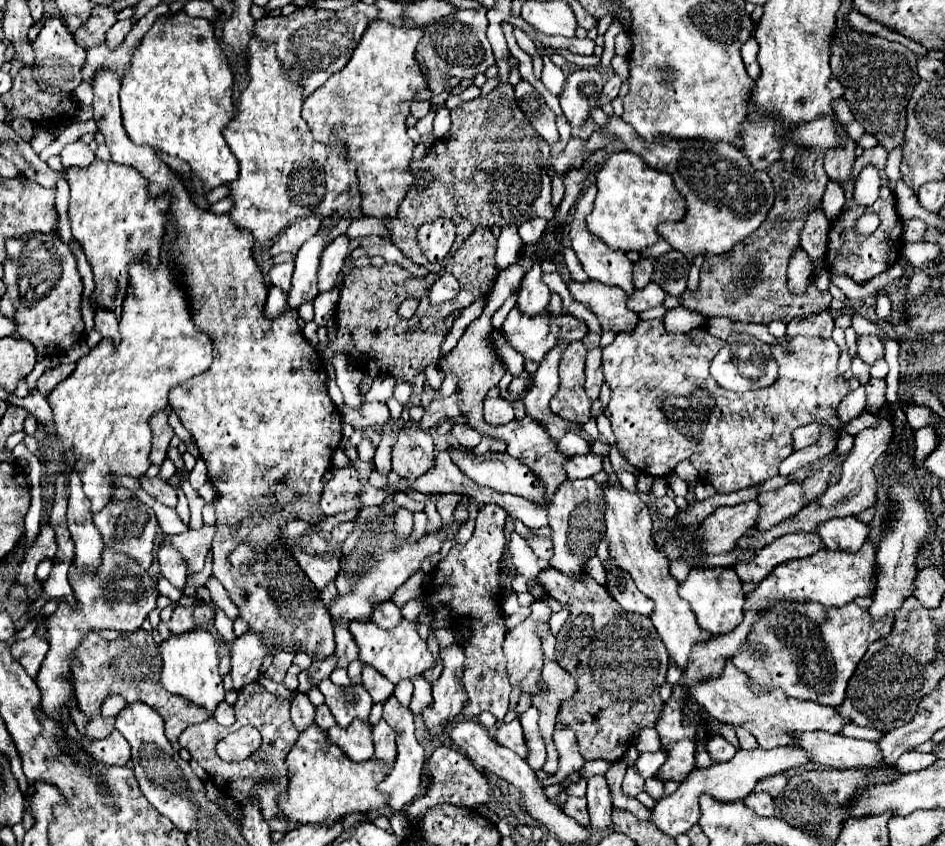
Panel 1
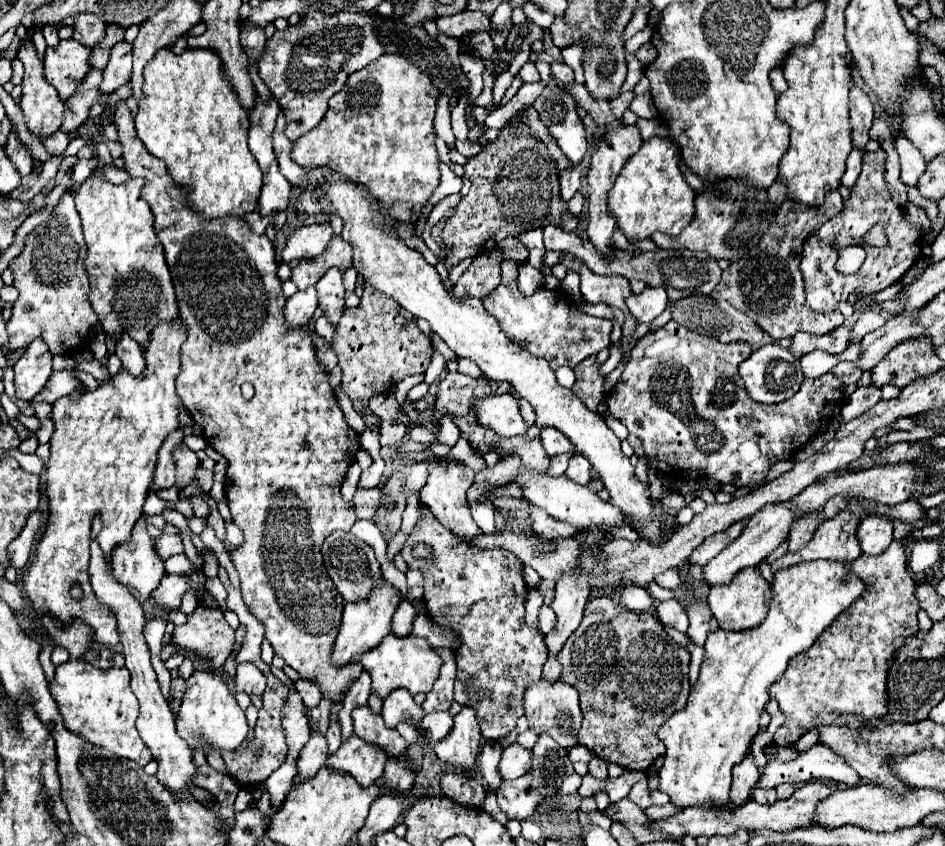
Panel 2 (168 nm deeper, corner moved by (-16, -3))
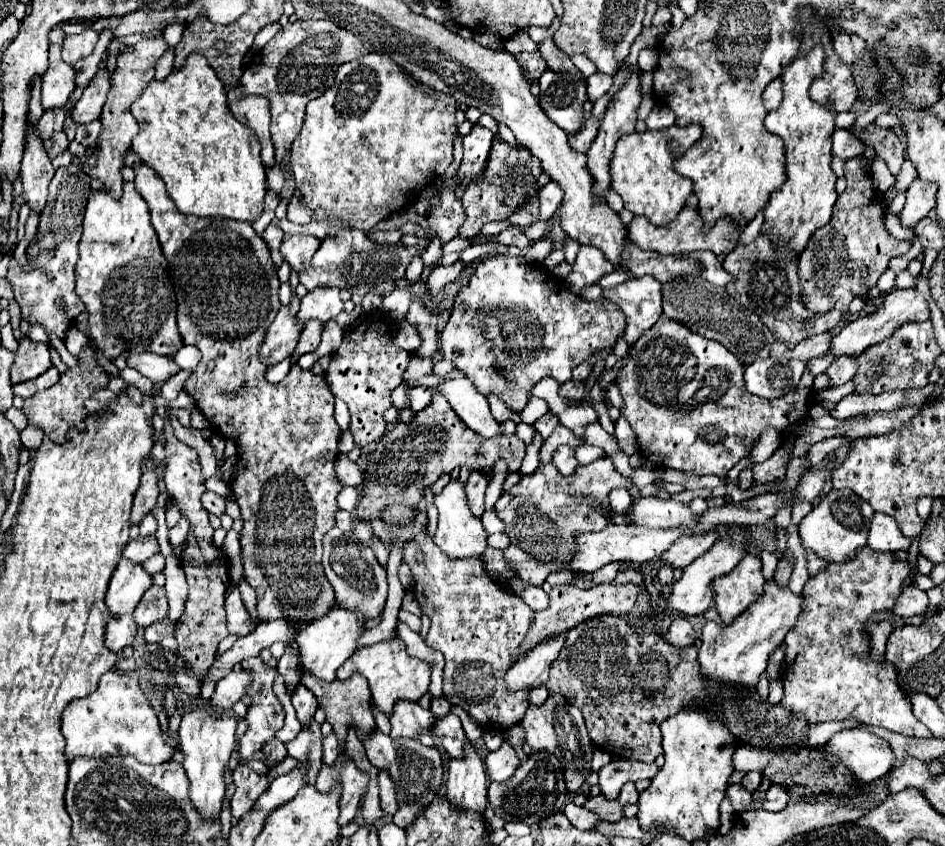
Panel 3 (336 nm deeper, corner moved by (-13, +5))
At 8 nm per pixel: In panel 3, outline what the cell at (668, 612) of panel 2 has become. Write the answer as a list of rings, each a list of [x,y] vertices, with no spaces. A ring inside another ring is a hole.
[[[675,617],[667,633],[667,643],[677,649],[683,649],[683,647],[691,647],[695,639],[697,635],[693,631],[693,625],[685,617]]]

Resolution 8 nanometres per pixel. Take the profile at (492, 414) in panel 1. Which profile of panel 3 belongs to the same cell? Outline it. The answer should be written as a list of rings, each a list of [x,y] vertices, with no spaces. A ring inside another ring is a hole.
[[[467,377],[445,379],[433,391],[441,393],[449,401],[453,411],[475,433],[479,433],[483,437],[495,437],[501,433],[499,421],[489,411],[487,399],[473,387],[473,383]]]

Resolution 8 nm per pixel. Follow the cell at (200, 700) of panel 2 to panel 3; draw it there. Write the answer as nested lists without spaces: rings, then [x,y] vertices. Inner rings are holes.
[[[191,709],[183,715],[179,727],[179,749],[183,753],[183,767],[191,781],[189,799],[197,813],[205,821],[219,821],[219,813],[223,809],[225,799],[225,771],[229,767],[229,757],[235,747],[235,717],[213,717],[201,709]]]

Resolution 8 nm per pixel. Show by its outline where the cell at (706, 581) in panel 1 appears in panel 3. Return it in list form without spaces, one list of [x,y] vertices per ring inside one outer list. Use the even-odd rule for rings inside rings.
[[[745,553],[737,567],[725,577],[713,581],[715,609],[725,625],[733,623],[763,593],[765,579],[761,575],[761,557]]]

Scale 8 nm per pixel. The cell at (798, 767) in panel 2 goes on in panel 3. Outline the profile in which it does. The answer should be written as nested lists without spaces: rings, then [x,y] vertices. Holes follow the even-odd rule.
[[[865,727],[835,733],[823,747],[833,757],[849,765],[851,773],[859,781],[883,779],[893,765],[897,765],[895,753],[889,743]]]

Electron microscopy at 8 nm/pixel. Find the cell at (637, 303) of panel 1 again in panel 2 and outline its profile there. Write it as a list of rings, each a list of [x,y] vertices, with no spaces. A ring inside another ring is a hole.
[[[646,287],[640,295],[630,295],[626,299],[626,305],[630,313],[642,323],[642,321],[654,321],[666,307],[668,295],[662,287]]]

